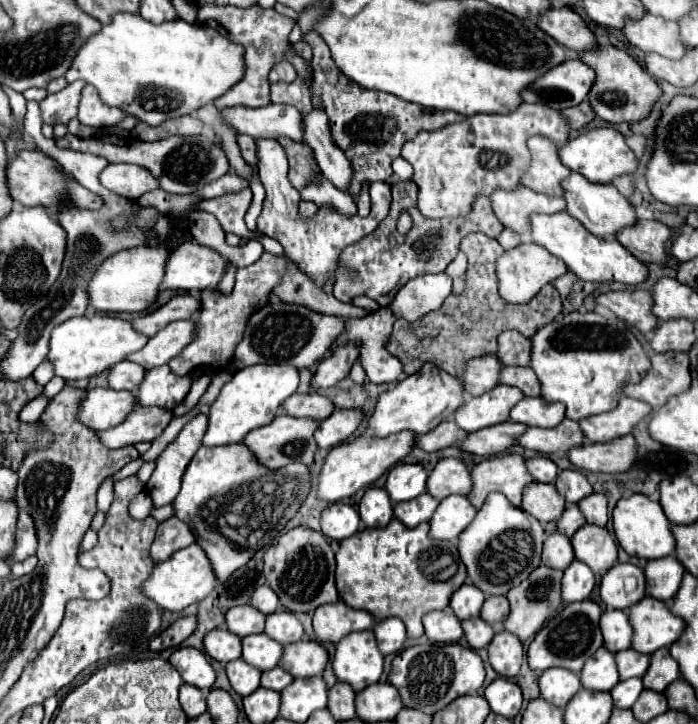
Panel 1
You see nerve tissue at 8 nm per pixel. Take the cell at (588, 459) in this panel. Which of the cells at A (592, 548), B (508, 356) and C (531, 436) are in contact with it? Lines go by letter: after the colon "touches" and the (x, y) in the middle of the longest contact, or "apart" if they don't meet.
A: apart
B: apart
C: touches (574, 446)

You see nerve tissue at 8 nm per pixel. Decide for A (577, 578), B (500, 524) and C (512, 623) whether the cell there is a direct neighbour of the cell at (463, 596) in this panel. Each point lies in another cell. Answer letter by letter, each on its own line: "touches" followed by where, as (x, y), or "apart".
A: apart
B: touches (478, 587)
C: apart

